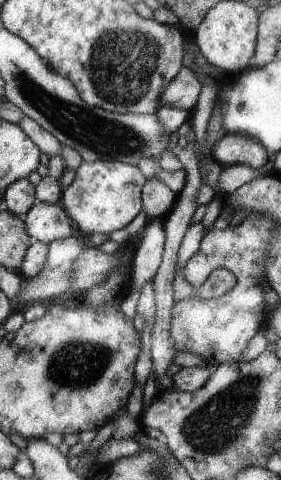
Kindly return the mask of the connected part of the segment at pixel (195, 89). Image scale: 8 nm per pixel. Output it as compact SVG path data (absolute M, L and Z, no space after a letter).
M183 67L181 72L174 77L172 83L164 89L158 103L160 106L172 105L178 109L192 111L200 97L200 91L202 91L200 77L189 67Z

